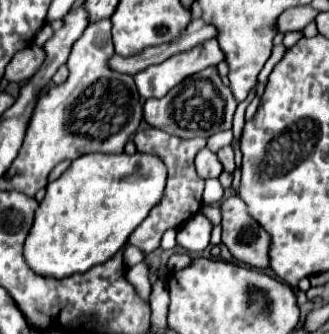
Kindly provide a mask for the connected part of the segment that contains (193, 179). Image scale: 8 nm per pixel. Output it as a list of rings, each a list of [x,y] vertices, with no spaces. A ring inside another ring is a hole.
[[[147,128],[147,130],[139,130],[135,134],[135,146],[139,152],[147,152],[147,154],[155,154],[159,156],[165,166],[167,166],[167,188],[165,188],[165,198],[161,200],[161,204],[157,204],[157,208],[153,208],[153,212],[149,212],[149,216],[135,228],[133,236],[129,236],[129,244],[141,248],[143,252],[151,252],[155,248],[159,248],[161,236],[167,228],[179,228],[183,226],[183,222],[187,222],[193,214],[199,212],[201,208],[201,194],[203,194],[203,182],[193,166],[193,158],[197,156],[197,152],[201,148],[205,148],[205,138],[191,138],[191,140],[183,140],[177,136],[171,136],[167,132],[161,132],[157,128]]]

